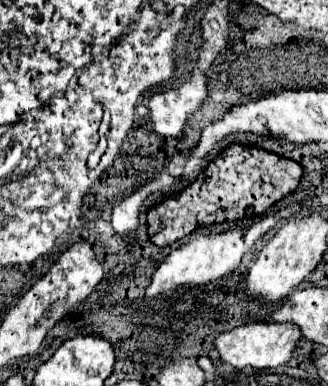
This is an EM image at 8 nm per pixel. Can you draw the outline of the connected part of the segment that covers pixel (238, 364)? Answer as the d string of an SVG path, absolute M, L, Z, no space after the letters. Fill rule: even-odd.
M246 322L242 326L236 326L228 332L222 332L214 340L214 348L220 354L220 360L226 364L232 364L234 368L276 368L286 364L292 358L292 350L296 348L296 342L300 340L300 330L296 324L276 324L276 322Z

